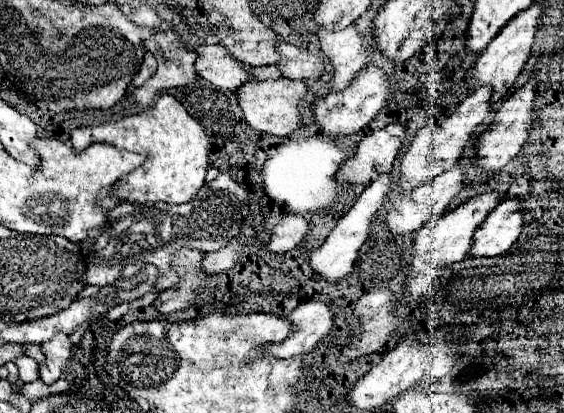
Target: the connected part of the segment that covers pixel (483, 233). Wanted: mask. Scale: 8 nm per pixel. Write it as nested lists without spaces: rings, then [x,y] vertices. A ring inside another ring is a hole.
[[[520,199],[502,201],[494,211],[490,211],[482,227],[474,233],[474,243],[468,257],[496,257],[506,253],[524,227],[522,215],[524,211]]]

